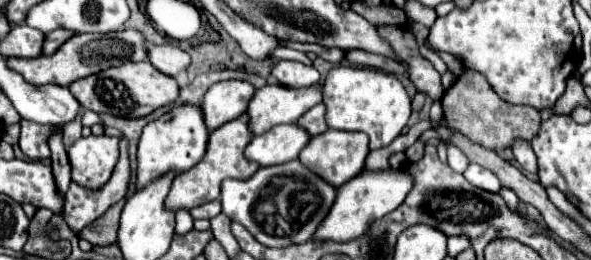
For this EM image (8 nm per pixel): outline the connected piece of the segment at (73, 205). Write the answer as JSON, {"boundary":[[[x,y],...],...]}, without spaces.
{"boundary":[[[121,139],[121,159],[111,175],[111,179],[101,189],[85,189],[71,181],[65,195],[65,221],[73,233],[91,225],[101,217],[113,203],[121,201],[129,185],[129,159],[127,159],[127,139]]]}

